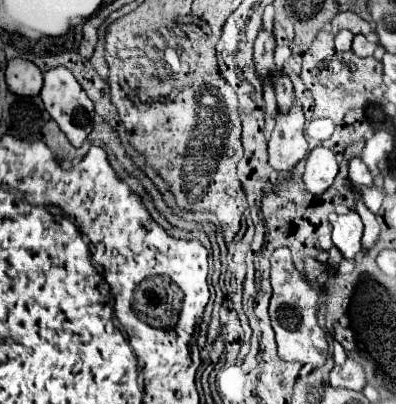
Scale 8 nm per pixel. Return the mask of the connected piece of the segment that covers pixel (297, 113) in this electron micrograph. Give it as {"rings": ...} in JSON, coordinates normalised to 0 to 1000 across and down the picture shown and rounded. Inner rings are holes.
{"rings":[[[753,245],[732,260],[722,280],[692,285],[692,319],[677,349],[682,408],[697,423],[737,423],[742,408],[773,389],[768,379],[768,275]],[[712,290],[722,290],[712,300]]]}

